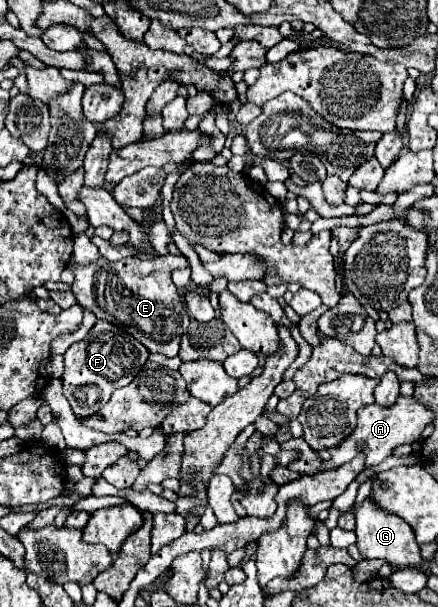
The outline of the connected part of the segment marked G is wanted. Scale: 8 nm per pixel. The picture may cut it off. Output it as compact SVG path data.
M370 496L364 502L354 504L354 518L356 518L354 532L358 536L356 546L360 548L364 558L384 558L394 568L422 566L420 548L418 548L418 542L414 538L414 532L410 530L410 526L406 526L406 522L402 522L398 516L378 510L378 506L374 506L374 500Z

